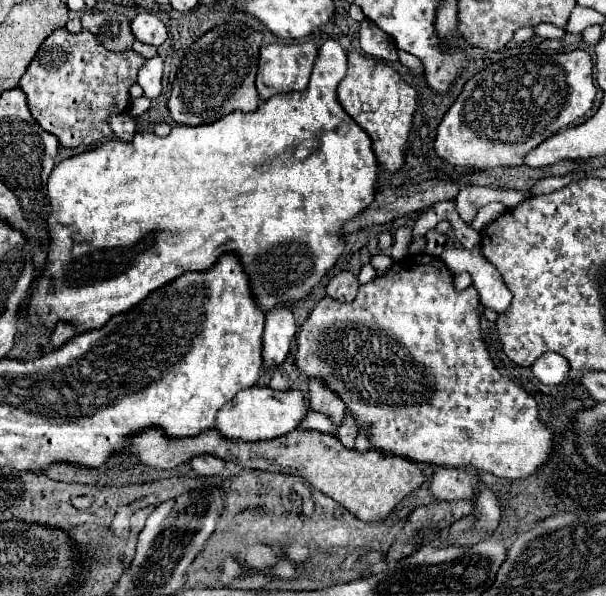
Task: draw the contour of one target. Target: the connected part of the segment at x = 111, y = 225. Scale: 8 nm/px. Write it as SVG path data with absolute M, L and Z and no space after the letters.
M329 39L319 47L313 75L309 81L309 87L303 91L287 93L287 95L275 95L261 103L261 107L253 113L229 113L227 117L199 127L185 127L177 125L171 129L167 137L157 137L155 133L137 133L131 143L123 141L107 141L103 147L95 147L91 151L85 151L81 155L73 155L65 161L61 161L49 179L49 197L51 197L51 245L49 245L49 261L45 277L37 279L35 293L29 301L29 317L35 323L45 323L53 327L57 321L71 321L79 327L79 333L89 329L99 329L105 325L113 315L129 311L135 303L145 299L151 291L163 287L165 283L173 281L185 271L205 271L209 269L219 255L233 251L241 257L245 271L251 279L253 293L257 297L257 303L263 311L269 311L277 305L295 303L297 299L305 297L319 281L321 277L333 267L337 257L343 253L343 239L339 237L341 225L347 219L353 219L357 213L361 213L375 195L375 181L377 181L377 161L373 155L373 149L369 149L369 135L351 119L337 101L337 85L347 73L347 55L339 41Z

